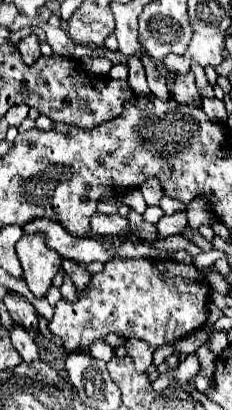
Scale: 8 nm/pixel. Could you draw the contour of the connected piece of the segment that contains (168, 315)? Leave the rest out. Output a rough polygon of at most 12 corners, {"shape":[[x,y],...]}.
{"shape":[[111,258],[49,332],[175,344],[207,322],[193,264]]}

